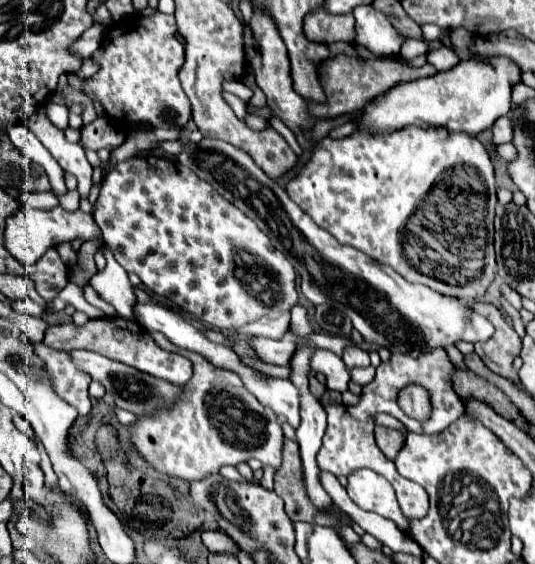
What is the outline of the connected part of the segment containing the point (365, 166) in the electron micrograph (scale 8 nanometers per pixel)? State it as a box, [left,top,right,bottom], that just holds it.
[285,126,497,302]

